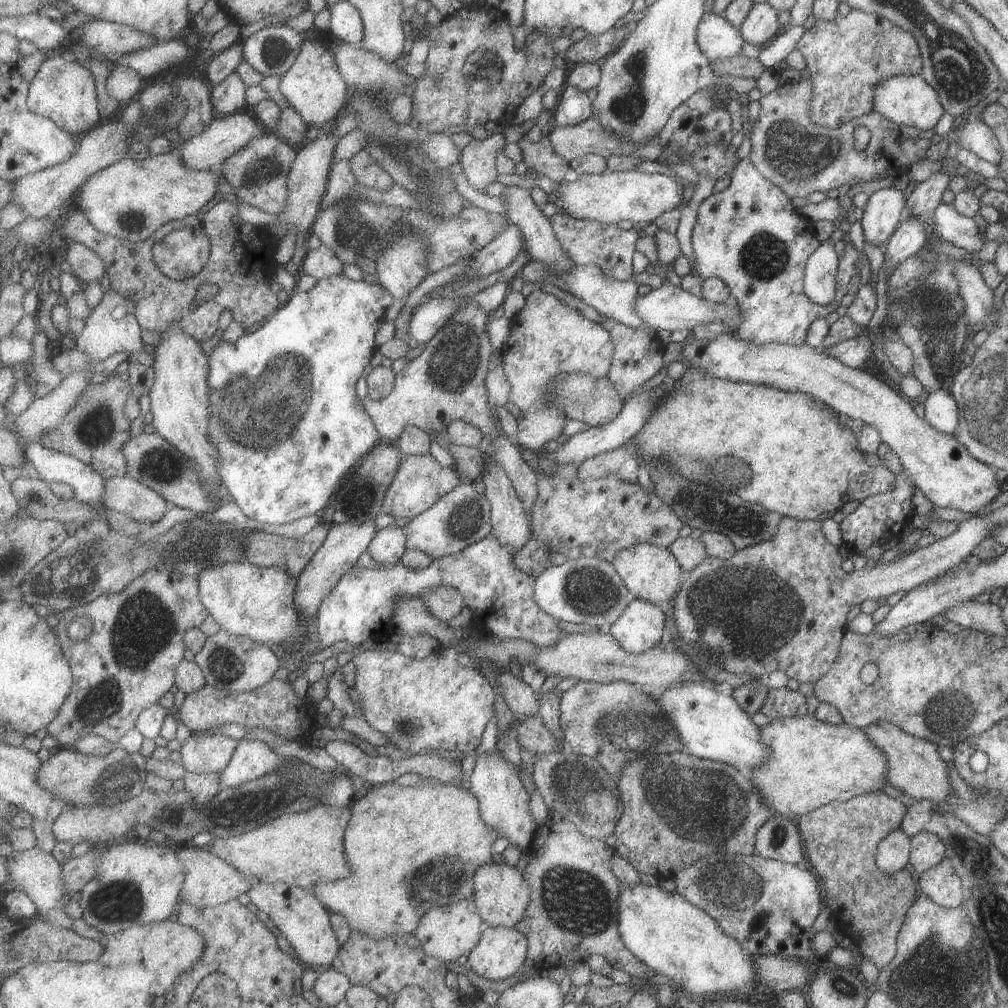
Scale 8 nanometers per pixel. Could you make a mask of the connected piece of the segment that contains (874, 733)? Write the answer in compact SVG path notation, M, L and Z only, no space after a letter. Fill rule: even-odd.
M884 720L872 723L864 730L869 740L887 757L887 782L902 793L915 800L928 800L936 804L943 803L955 794L949 780L949 766L932 742L908 735Z

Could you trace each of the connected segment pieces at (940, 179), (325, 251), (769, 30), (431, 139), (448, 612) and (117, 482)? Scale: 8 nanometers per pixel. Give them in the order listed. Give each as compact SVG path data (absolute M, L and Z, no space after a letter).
M939 171L921 184L917 184L905 203L905 215L908 217L913 215L919 219L931 216L932 212L943 203L943 193L949 188L950 180L948 172Z
M323 244L319 249L308 250L301 265L301 272L313 275L320 282L332 276L342 275L346 270L344 264L332 248Z
M766 2L754 3L739 30L746 43L760 46L774 38L780 27L777 11Z
M443 133L423 134L423 150L444 171L446 167L462 162L464 150L455 144L453 136Z
M442 586L424 596L429 610L442 621L454 620L458 614L464 612L467 601L464 594L455 587Z
M130 475L108 479L106 493L108 510L128 514L148 527L169 512L168 500L160 492Z

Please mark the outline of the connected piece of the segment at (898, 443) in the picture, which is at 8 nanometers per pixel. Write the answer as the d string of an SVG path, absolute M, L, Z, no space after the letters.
M724 329L712 341L695 338L682 350L689 366L703 369L716 379L764 384L782 391L800 392L832 408L836 414L862 420L880 432L882 443L888 445L905 468L910 481L938 508L974 513L990 504L1000 493L995 468L970 455L954 435L935 430L915 414L910 402L892 386L858 368L846 367L840 360L824 355L804 344L800 346L771 343L744 343L736 333Z

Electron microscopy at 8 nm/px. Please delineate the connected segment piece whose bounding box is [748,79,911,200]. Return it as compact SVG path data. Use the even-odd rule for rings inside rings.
M801 79L798 83L781 82L776 90L762 95L762 112L753 127L752 151L748 159L770 183L778 186L792 200L814 192L826 193L844 184L868 184L889 175L908 177L911 162L900 147L903 141L900 125L873 111L853 118L838 129L820 127L811 120L812 98L810 79ZM858 126L864 126L871 133L869 146L862 153L856 151L853 144Z

